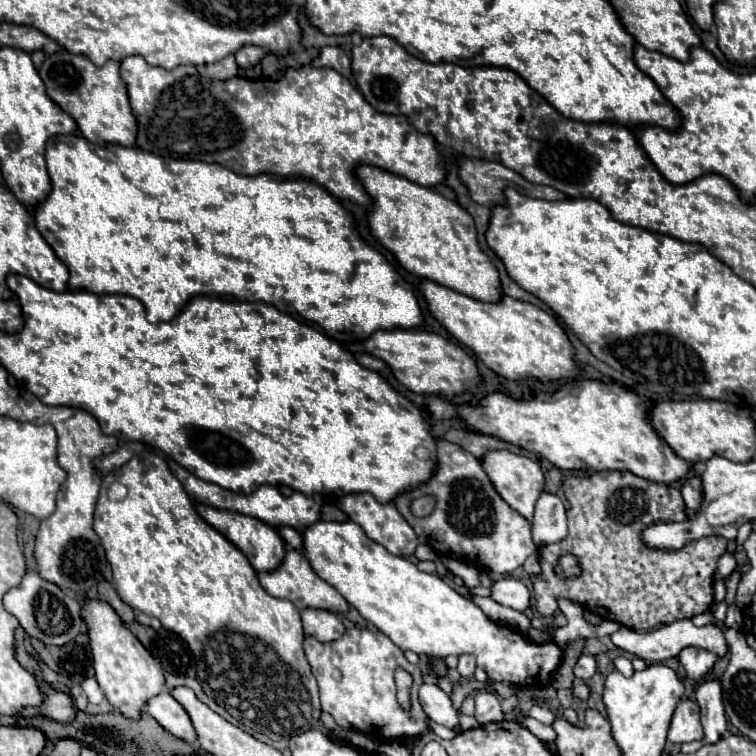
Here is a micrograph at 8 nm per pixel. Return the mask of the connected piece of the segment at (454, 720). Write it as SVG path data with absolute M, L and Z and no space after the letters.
M423 684L419 690L419 700L425 710L425 714L447 728L457 728L459 726L459 716L457 710L451 706L449 696L435 684Z

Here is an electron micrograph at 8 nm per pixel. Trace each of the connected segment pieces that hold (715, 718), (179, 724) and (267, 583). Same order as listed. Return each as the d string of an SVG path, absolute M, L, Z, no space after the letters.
M717 680L701 682L697 686L695 698L701 706L701 726L705 732L705 742L717 744L727 730L727 720L721 702L721 684Z
M163 690L157 698L149 700L147 712L173 736L185 740L185 742L197 742L195 728L191 724L189 714L185 708L171 696L169 690Z
M289 550L283 564L273 570L273 572L267 572L267 574L259 574L259 582L261 586L275 598L283 598L283 600L289 600L297 610L305 610L305 608L319 608L319 610L329 610L333 614L345 614L349 610L349 602L331 586L327 584L325 580L321 580L309 560L297 552L297 550Z

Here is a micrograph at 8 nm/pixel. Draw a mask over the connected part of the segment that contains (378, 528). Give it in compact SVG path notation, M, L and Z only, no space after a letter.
M363 492L363 494L349 494L349 496L339 498L337 506L343 512L347 512L349 518L353 522L357 522L373 542L385 546L393 556L403 556L403 558L413 556L413 552L417 548L417 534L405 522L405 518L401 518L401 514L397 512L397 508L393 504L379 504L371 494Z

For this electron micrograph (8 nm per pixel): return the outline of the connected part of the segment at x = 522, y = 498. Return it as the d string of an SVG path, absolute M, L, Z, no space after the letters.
M495 450L483 458L483 468L489 474L491 482L495 484L501 498L505 498L505 502L509 506L513 506L513 510L517 510L521 516L525 516L527 520L533 520L535 502L541 496L541 492L545 490L545 476L543 476L539 462L535 462L527 456L507 452L507 450Z

